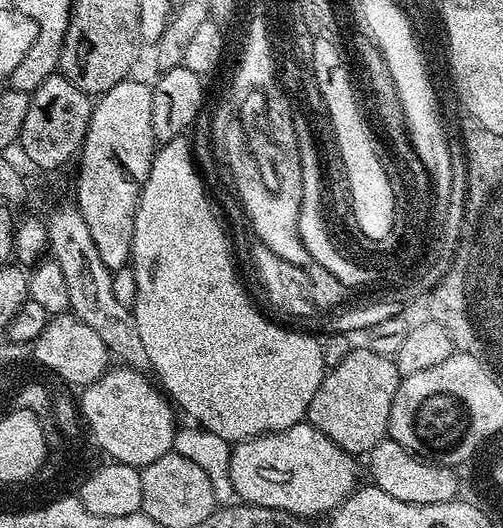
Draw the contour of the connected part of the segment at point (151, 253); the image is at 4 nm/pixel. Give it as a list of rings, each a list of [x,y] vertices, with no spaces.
[[[183,135],[157,146],[154,162],[142,188],[142,194],[138,200],[138,210],[134,216],[130,261],[136,275],[136,299],[132,312],[136,319],[136,327],[140,327],[140,340],[144,343],[144,348],[148,350],[150,369],[157,384],[168,394],[169,400],[179,410],[182,408],[194,420],[191,422],[212,431],[212,435],[220,435],[220,439],[224,439],[228,443],[237,443],[253,437],[264,437],[268,433],[284,431],[293,425],[303,424],[306,421],[308,407],[312,403],[312,395],[316,395],[322,378],[328,372],[328,366],[324,363],[321,340],[317,341],[316,338],[309,337],[306,333],[293,333],[290,329],[281,329],[280,326],[273,325],[268,318],[262,317],[261,311],[250,302],[245,287],[238,282],[238,273],[234,270],[233,259],[230,258],[230,241],[226,238],[226,233],[222,230],[217,215],[214,214],[216,209],[211,198],[206,198],[206,189],[202,186],[202,181],[204,181],[204,177],[192,156],[189,136]]]

